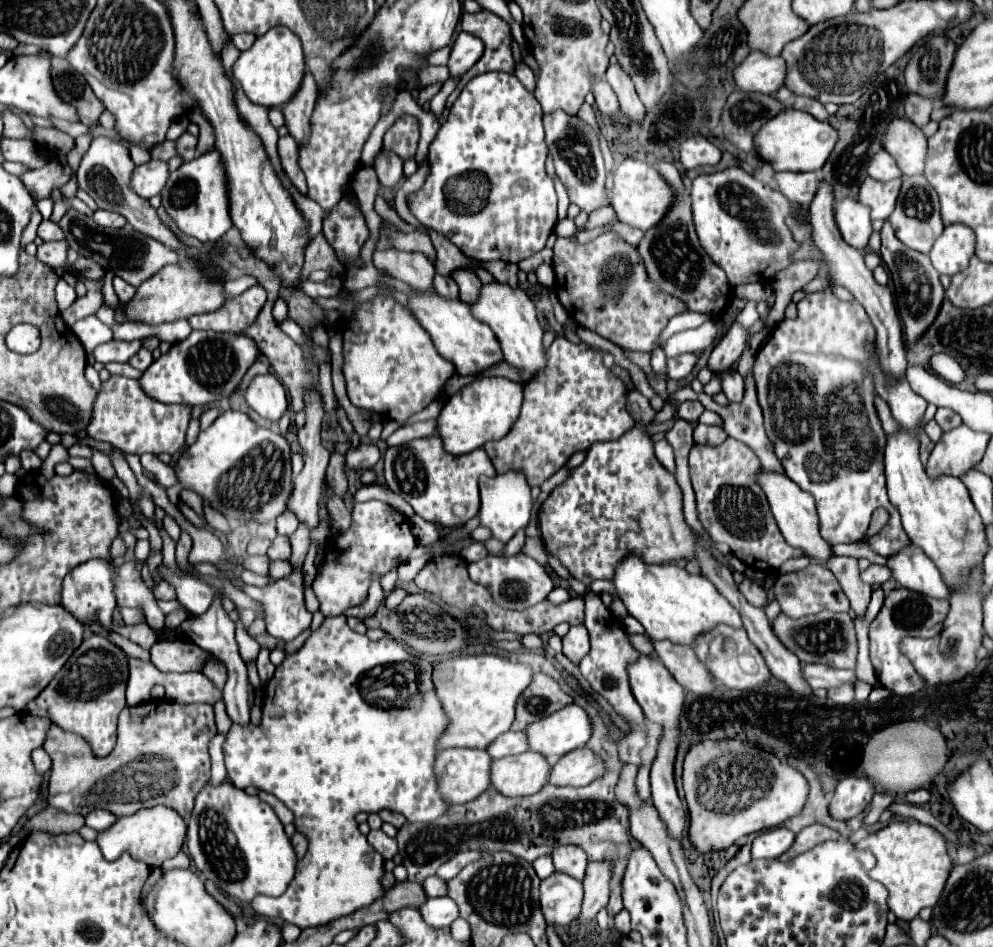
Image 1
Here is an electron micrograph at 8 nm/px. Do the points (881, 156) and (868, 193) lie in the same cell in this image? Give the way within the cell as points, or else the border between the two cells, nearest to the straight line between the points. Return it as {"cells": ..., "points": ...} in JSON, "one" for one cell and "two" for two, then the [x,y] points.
{"cells":"two","points":[[868,177],[883,182],[894,180],[896,177],[902,177]]}

